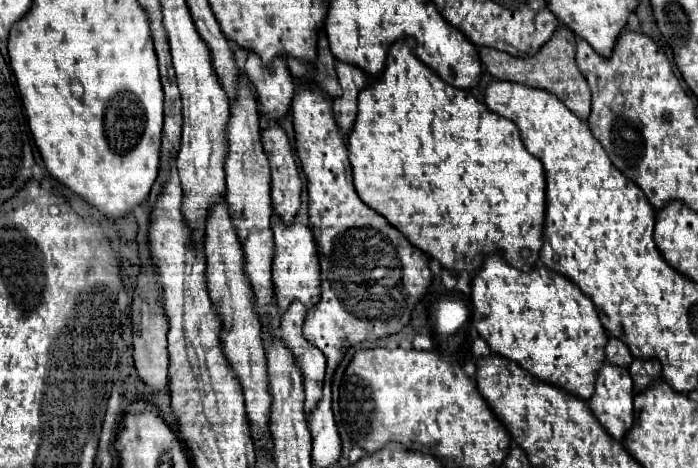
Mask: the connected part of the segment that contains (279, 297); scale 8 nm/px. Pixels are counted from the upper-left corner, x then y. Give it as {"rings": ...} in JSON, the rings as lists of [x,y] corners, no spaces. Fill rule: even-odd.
{"rings":[[[276,215],[272,217],[272,233],[274,233],[274,263],[272,263],[272,279],[276,301],[282,311],[290,307],[290,303],[300,301],[306,309],[312,309],[320,301],[320,265],[316,255],[314,235],[308,227],[302,225],[284,225]]]}

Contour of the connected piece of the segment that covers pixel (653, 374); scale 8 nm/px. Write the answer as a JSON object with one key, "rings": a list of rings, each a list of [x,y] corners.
{"rings":[[[636,359],[630,367],[628,367],[628,373],[632,375],[634,379],[634,385],[636,385],[636,393],[644,391],[644,387],[650,387],[656,379],[662,377],[662,367],[658,361],[654,359],[648,359],[648,361],[642,361],[642,359]]]}

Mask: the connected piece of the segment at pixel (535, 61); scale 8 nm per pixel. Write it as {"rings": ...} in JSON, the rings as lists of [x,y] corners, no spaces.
{"rings":[[[560,25],[556,29],[552,39],[534,57],[520,59],[520,57],[512,57],[508,53],[502,53],[502,51],[496,51],[490,47],[480,49],[480,61],[492,77],[496,77],[500,81],[512,81],[512,83],[520,83],[526,87],[544,89],[544,91],[556,95],[578,119],[586,121],[590,115],[590,87],[588,87],[584,75],[580,73],[580,69],[576,67],[574,55],[576,55],[576,35],[564,25]]]}

